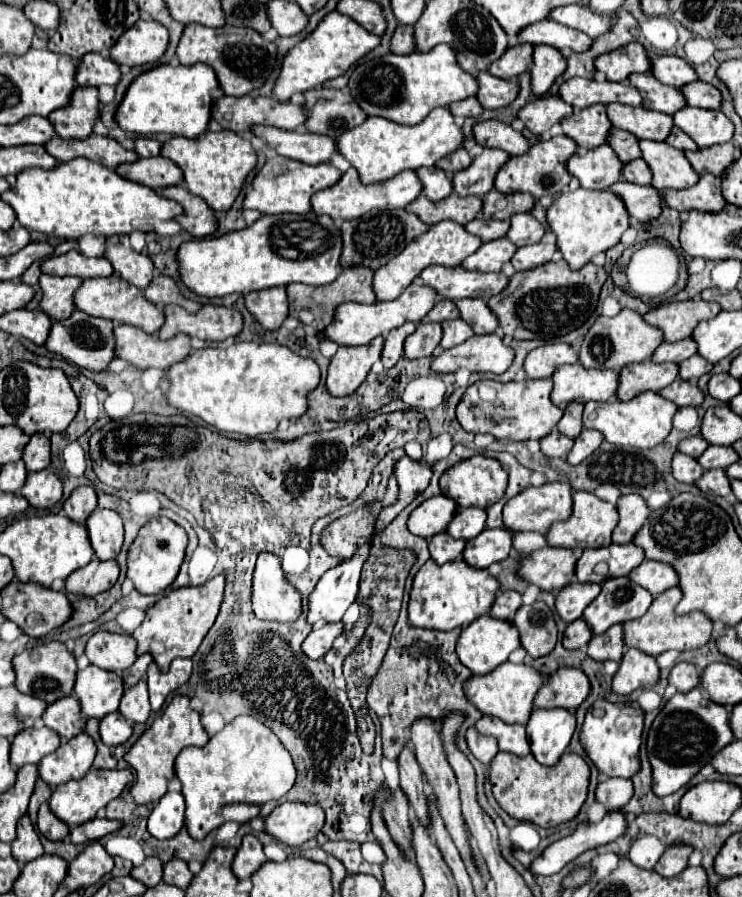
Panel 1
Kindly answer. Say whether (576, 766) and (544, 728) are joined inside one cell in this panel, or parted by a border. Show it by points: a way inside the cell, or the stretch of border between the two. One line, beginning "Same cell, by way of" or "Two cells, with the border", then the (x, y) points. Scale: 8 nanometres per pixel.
Two cells, with the border (531, 753), (537, 759), (537, 762), (539, 762), (539, 764), (542, 764), (546, 767), (551, 767), (554, 766), (561, 759), (561, 756), (568, 750)

